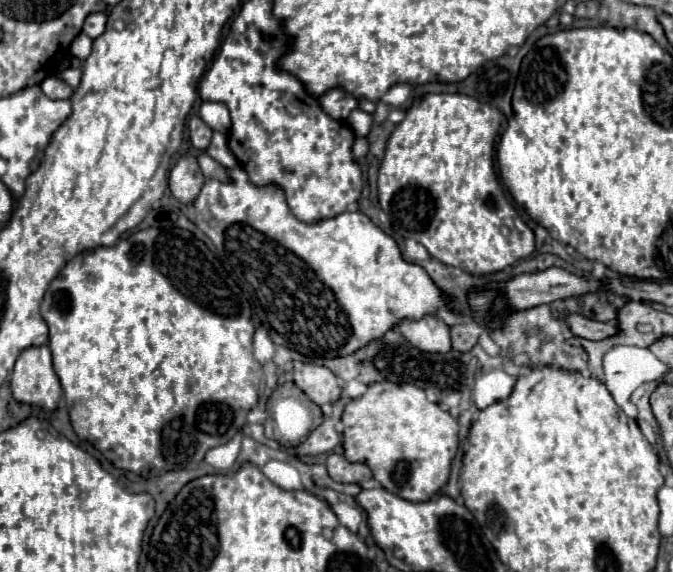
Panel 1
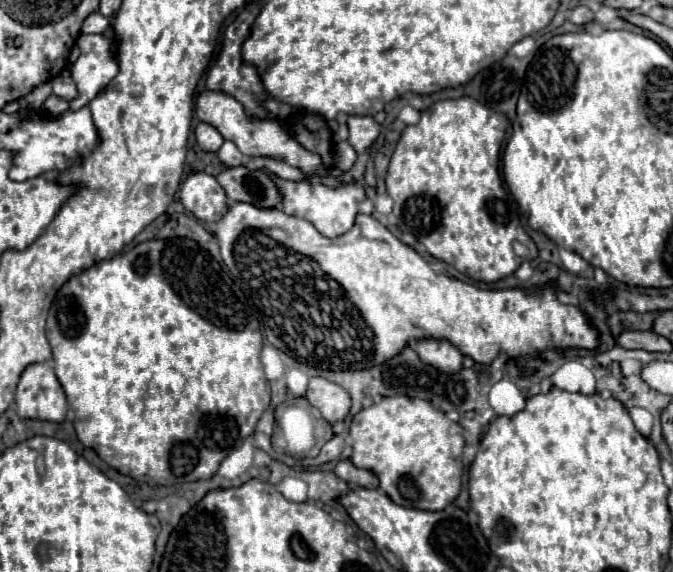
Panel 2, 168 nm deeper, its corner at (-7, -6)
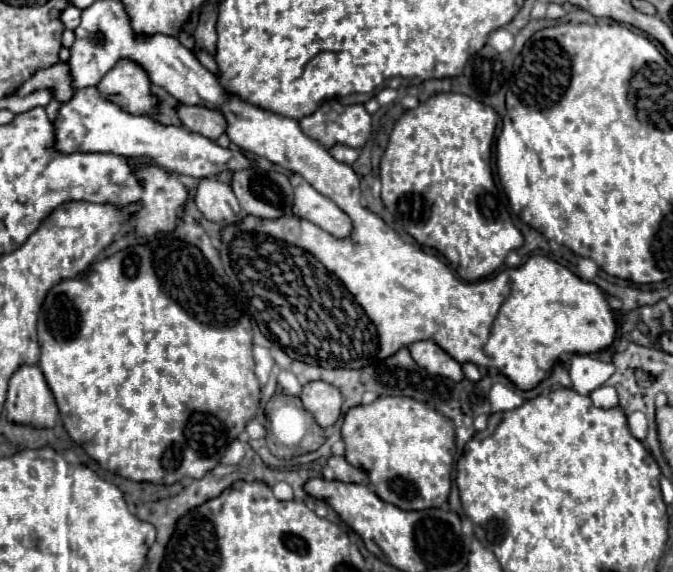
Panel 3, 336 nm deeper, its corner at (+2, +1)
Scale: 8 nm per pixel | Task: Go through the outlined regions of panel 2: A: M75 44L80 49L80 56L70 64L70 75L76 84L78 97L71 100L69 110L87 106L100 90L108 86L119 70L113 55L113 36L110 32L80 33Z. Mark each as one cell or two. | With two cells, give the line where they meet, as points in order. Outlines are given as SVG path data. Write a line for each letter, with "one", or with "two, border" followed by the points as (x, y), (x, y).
A: one

